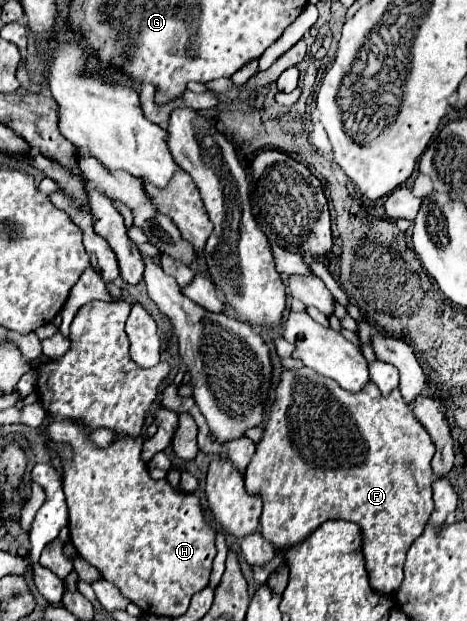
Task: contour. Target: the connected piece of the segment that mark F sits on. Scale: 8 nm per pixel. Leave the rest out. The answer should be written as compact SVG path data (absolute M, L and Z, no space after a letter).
M303 367L283 369L275 387L275 403L255 455L245 469L245 487L263 499L261 533L275 549L301 543L317 525L329 519L353 521L363 531L363 555L371 587L379 593L393 593L403 581L403 563L411 543L423 533L433 511L431 457L435 445L429 433L407 407L399 389L387 397L369 381L361 391L349 393L335 381Z

